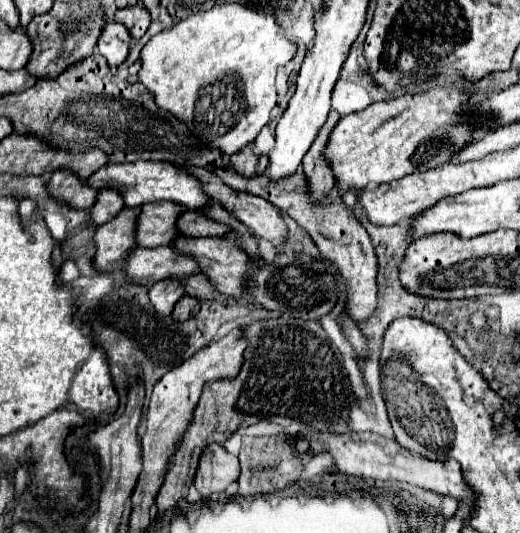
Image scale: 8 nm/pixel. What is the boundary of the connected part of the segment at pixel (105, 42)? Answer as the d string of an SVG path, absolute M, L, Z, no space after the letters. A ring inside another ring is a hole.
M110 21L104 29L104 33L100 35L98 51L100 51L100 55L106 57L110 67L116 67L128 57L130 41L132 41L132 35L128 33L128 29L122 23Z

